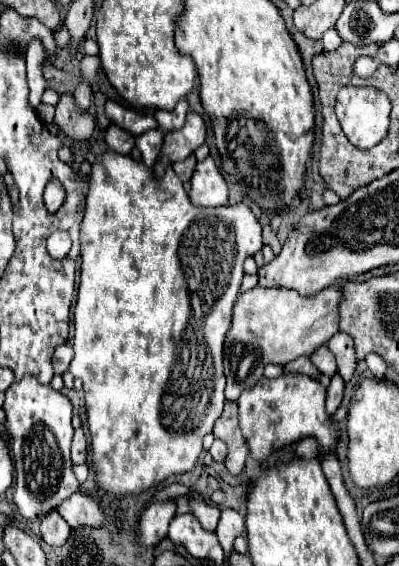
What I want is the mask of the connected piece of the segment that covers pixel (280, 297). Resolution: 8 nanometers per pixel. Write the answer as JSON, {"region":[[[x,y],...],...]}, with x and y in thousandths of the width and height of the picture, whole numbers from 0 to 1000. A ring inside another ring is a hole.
{"region":[[[830,502],[825,509],[805,512],[794,523],[754,523],[739,512],[724,509],[644,509],[644,512],[619,512],[594,523],[589,541],[584,541],[584,569],[579,583],[569,587],[569,640],[579,654],[569,657],[569,686],[564,686],[564,703],[574,710],[589,710],[604,693],[634,686],[634,678],[659,664],[659,647],[664,643],[704,643],[714,647],[719,640],[749,633],[749,629],[774,629],[784,618],[805,608],[820,608],[820,601],[850,587],[850,555],[845,555],[845,537],[855,527],[855,509],[850,502]],[[584,608],[619,608],[634,611],[639,622],[649,625],[639,650],[629,654],[629,675],[614,675],[624,657],[599,664],[594,650],[594,633],[584,633]]]}

